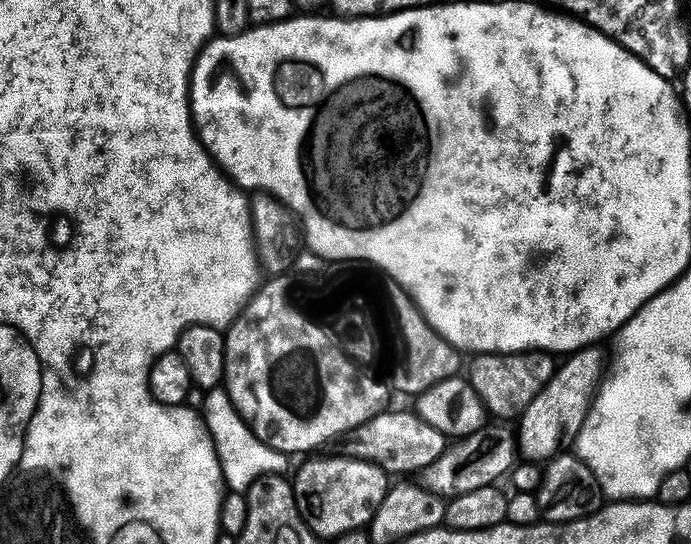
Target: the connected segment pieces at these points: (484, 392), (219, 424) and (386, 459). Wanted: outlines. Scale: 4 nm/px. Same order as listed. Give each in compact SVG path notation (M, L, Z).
M510 352L507 354L480 354L472 364L470 379L474 390L482 398L485 408L493 417L501 416L501 421L512 422L523 416L525 410L546 390L554 378L558 364L547 352Z
M223 388L211 389L207 393L202 407L204 424L210 430L216 453L223 466L225 485L233 493L247 493L255 481L264 476L283 475L288 466L289 457L262 442L253 434L251 426L240 416L230 394Z
M386 410L374 419L349 432L343 441L341 455L345 459L369 461L378 465L390 476L423 472L433 465L448 447L447 437L425 422L413 411L392 412Z

